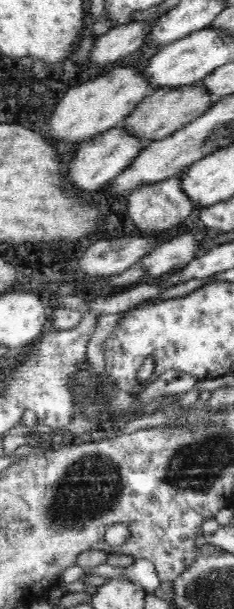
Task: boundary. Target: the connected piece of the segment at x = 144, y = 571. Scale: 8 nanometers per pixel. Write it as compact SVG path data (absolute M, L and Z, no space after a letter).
M135 560L129 567L113 567L108 563L93 567L93 575L103 578L128 578L131 582L139 583L148 592L154 592L158 585L155 567L149 560Z

